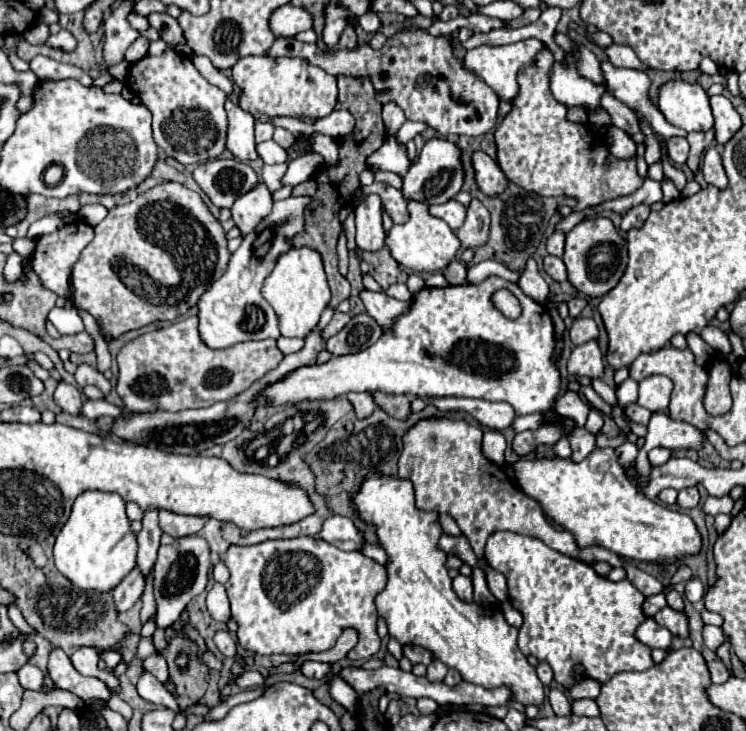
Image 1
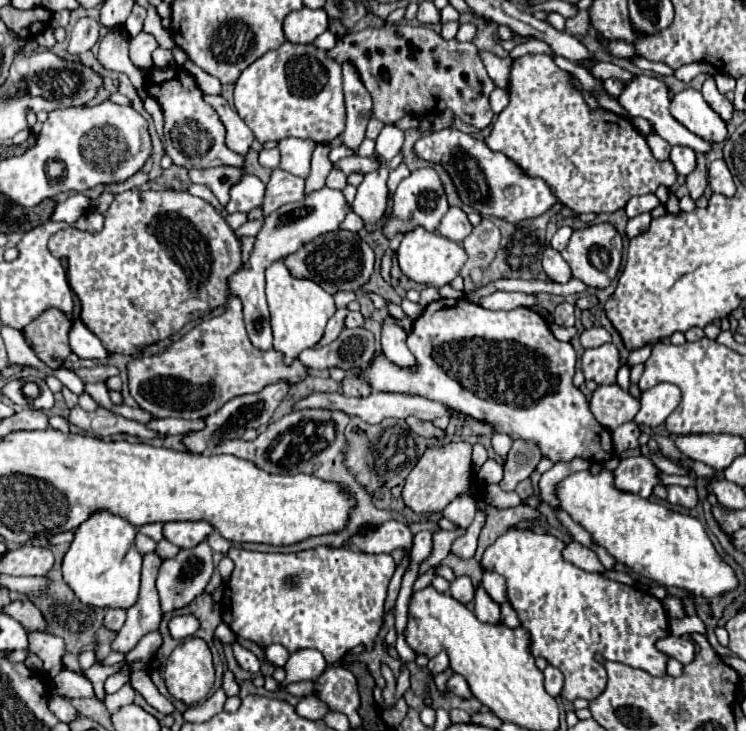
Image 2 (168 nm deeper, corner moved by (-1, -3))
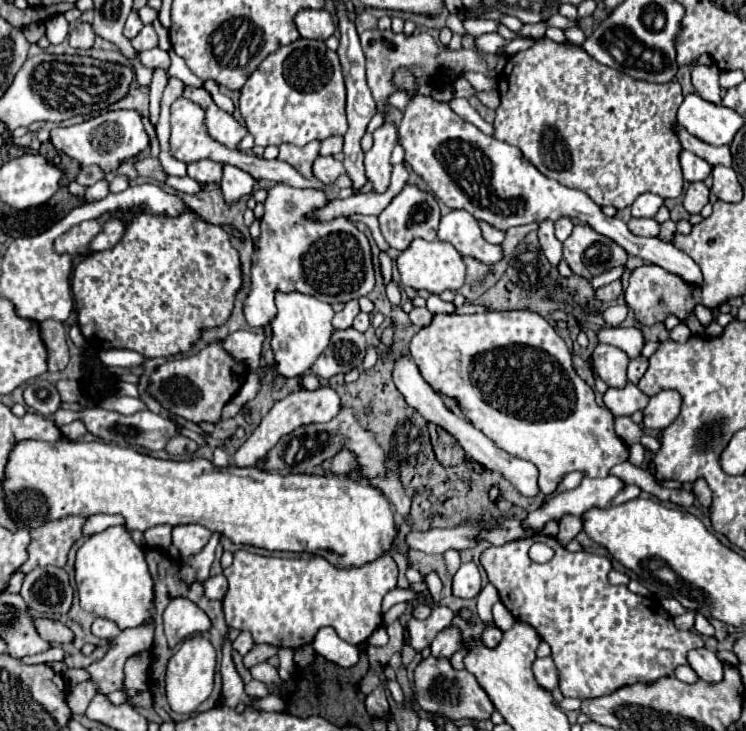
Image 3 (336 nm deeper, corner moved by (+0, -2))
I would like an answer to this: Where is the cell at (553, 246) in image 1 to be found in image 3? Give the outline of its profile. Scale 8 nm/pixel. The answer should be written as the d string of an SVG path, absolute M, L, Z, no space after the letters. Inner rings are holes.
M561 217L555 221L555 235L559 241L565 241L573 231L573 221L569 217Z

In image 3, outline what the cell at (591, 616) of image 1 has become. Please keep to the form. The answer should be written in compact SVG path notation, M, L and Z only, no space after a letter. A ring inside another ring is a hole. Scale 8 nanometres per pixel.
M533 535L517 541L509 541L501 547L489 547L481 555L481 565L485 567L489 581L497 587L503 605L511 611L517 621L531 625L543 641L551 645L553 661L559 671L559 689L565 697L603 697L625 685L653 685L657 679L673 675L679 665L687 663L687 653L691 649L703 647L703 637L697 631L681 631L673 625L673 617L661 607L661 603L653 597L641 597L631 593L625 585L611 585L607 575L611 571L611 561L607 557L599 557L595 553L571 553L557 543L557 539L547 535ZM533 543L547 543L555 555L549 563L539 565L529 559L529 547ZM661 649L671 651L673 663L669 667L657 661L657 653Z

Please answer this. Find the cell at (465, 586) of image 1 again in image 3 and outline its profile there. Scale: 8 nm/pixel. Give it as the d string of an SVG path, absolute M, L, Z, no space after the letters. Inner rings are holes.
M463 563L453 577L453 595L461 599L477 597L481 591L481 573L477 563Z

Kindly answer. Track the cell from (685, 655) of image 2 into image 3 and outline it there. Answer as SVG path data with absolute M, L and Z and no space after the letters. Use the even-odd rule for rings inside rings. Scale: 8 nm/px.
M693 649L689 651L689 663L695 673L709 685L723 681L723 663L713 651L707 649Z

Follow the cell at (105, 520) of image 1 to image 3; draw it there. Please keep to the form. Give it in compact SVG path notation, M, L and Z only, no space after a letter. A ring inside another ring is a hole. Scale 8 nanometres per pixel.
M125 525L109 527L83 543L77 551L75 581L81 607L117 623L119 629L145 625L153 617L153 577L145 563L143 549L133 543Z

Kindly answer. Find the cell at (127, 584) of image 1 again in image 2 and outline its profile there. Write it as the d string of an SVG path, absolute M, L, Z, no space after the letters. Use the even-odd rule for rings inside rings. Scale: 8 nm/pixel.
M108 608L104 626L110 628L110 630L120 630L124 620L126 620L126 610L124 608Z

